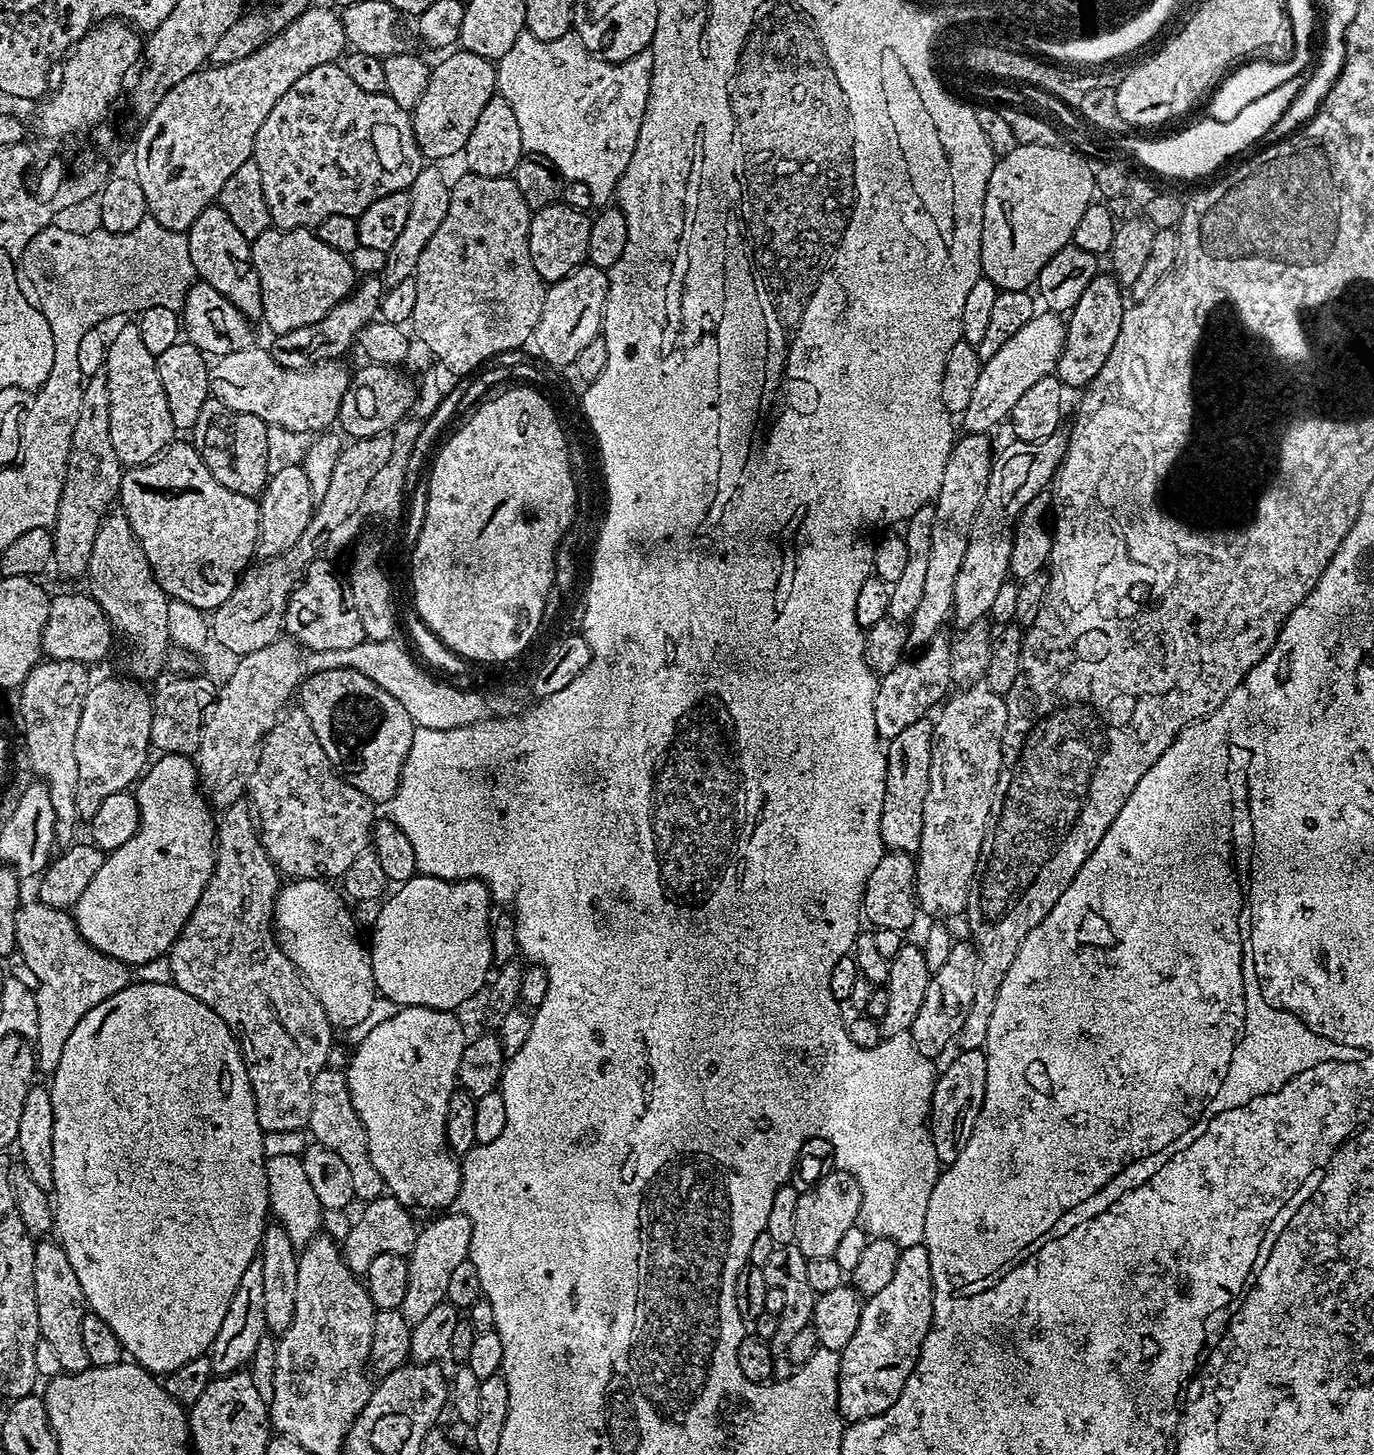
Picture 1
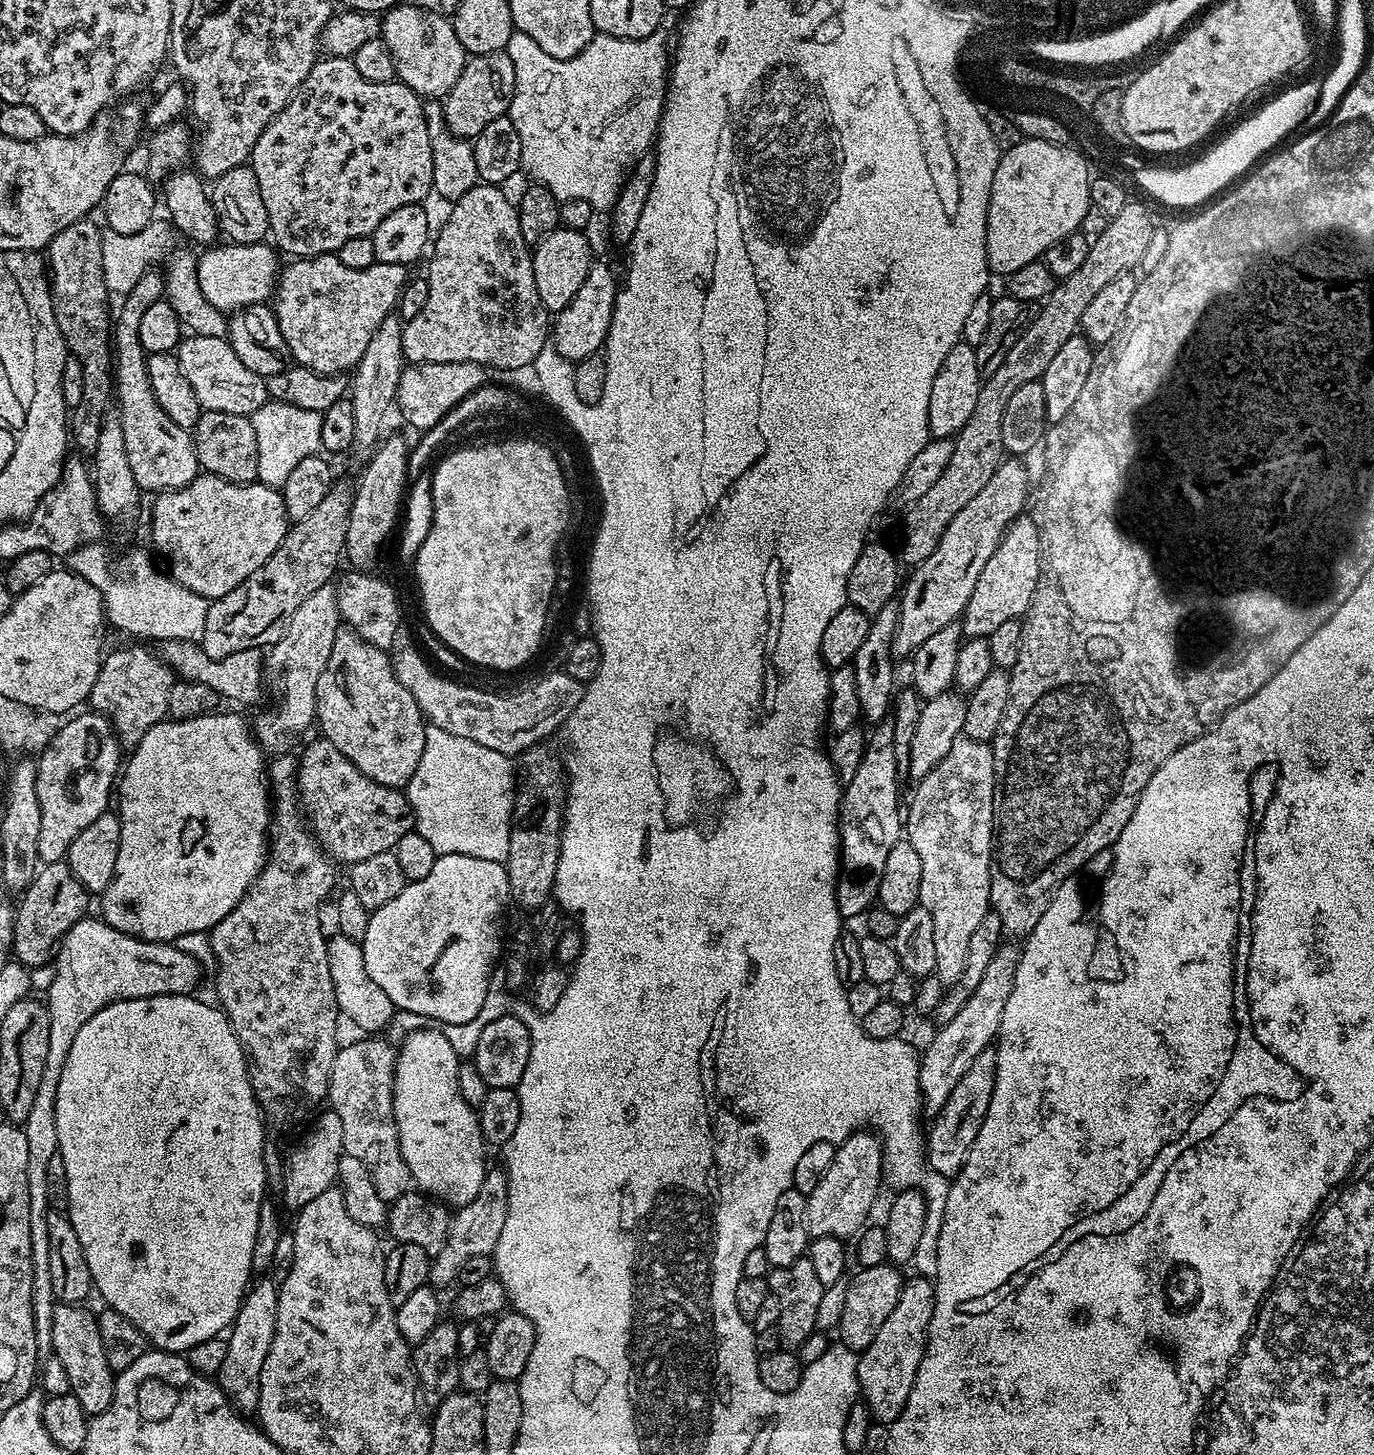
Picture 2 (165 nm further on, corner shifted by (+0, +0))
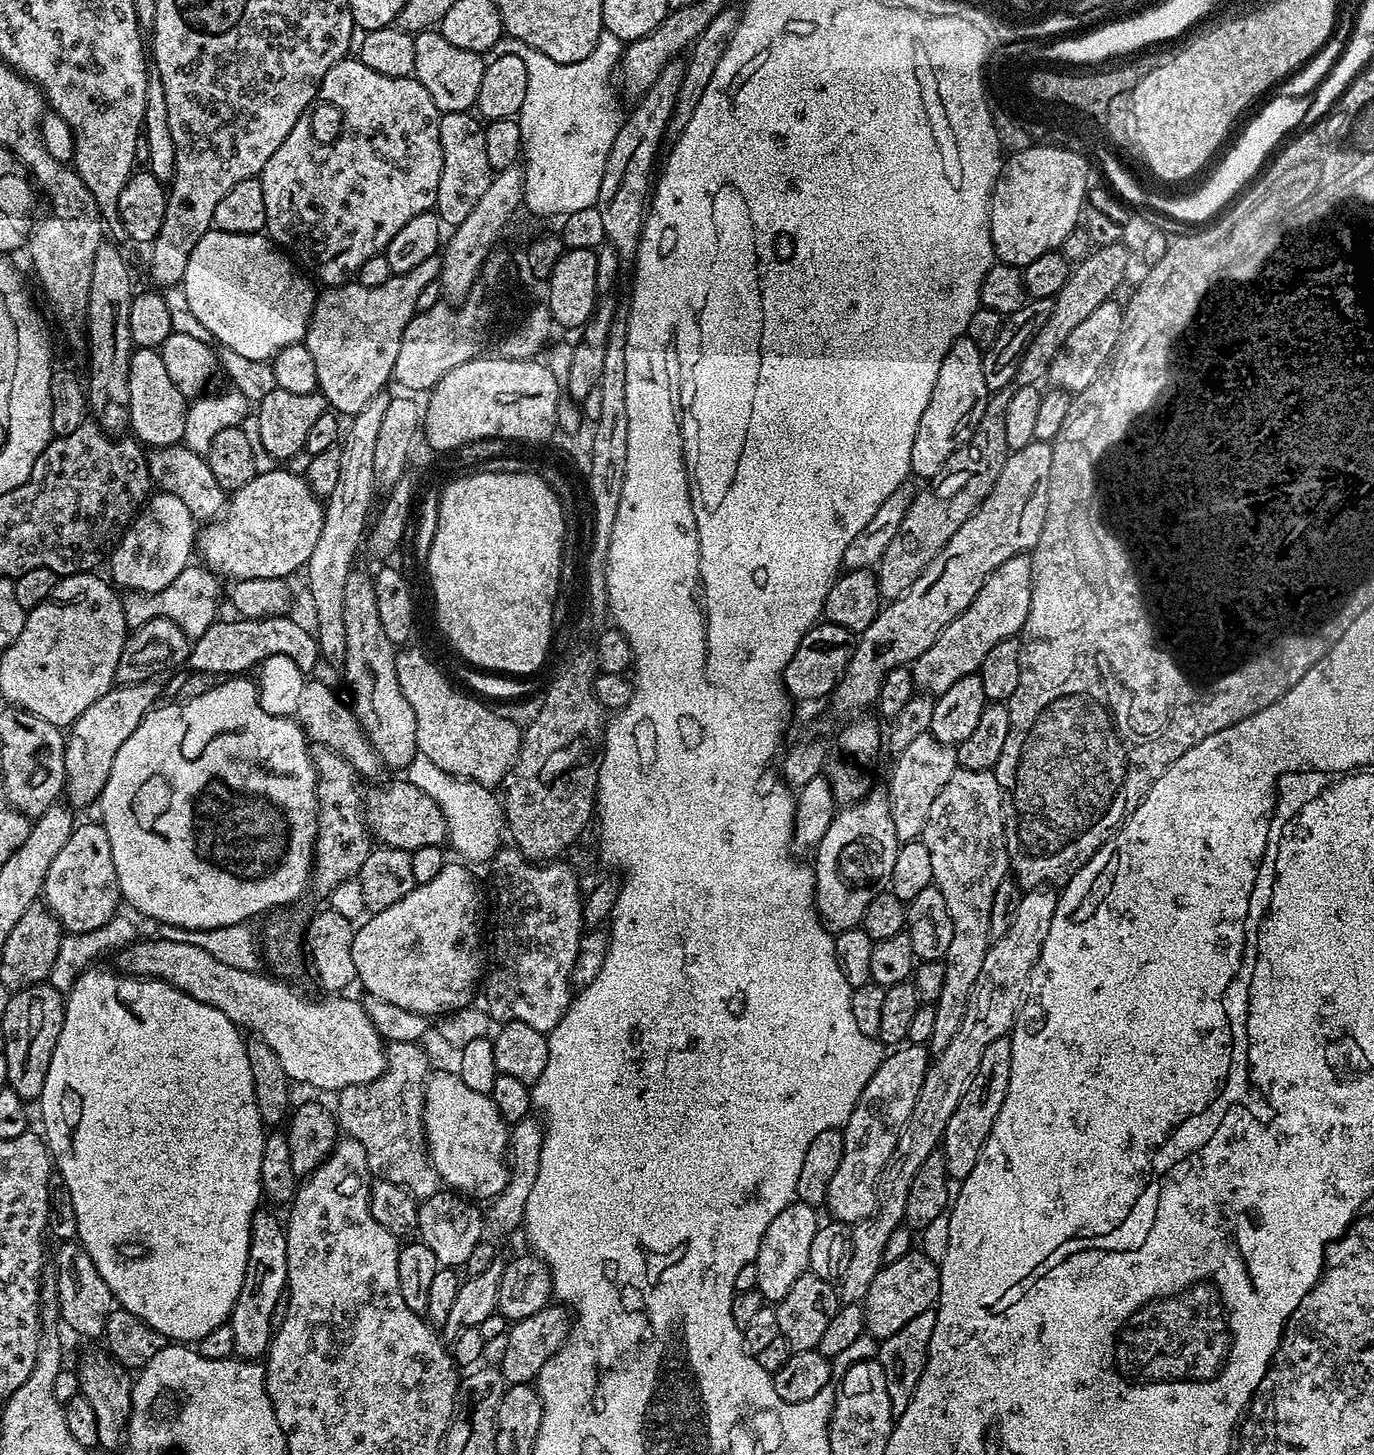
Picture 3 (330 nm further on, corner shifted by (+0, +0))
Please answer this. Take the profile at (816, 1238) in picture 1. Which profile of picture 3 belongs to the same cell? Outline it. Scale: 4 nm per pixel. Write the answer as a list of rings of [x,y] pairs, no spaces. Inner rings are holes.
[[[905,1043],[895,1050],[889,1051],[884,1060],[874,1070],[870,1082],[862,1090],[854,1110],[850,1114],[848,1123],[844,1125],[844,1153],[834,1178],[830,1181],[830,1190],[826,1201],[826,1209],[833,1221],[849,1226],[862,1222],[876,1213],[876,1183],[886,1166],[886,1162],[892,1157],[894,1146],[910,1118],[910,1110],[914,1110],[914,1102],[918,1102],[918,1090],[922,1090],[924,1075],[928,1072],[930,1052],[925,1045]]]

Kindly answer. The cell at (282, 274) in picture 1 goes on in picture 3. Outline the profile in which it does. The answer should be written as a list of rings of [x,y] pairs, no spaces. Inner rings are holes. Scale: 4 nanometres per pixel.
[[[434,255],[426,258],[422,266],[414,266],[414,270],[393,274],[382,286],[362,286],[355,282],[345,282],[329,287],[317,295],[308,332],[302,342],[314,358],[314,366],[318,370],[316,386],[329,409],[335,410],[341,417],[351,418],[362,410],[362,406],[366,406],[366,402],[370,402],[370,398],[389,387],[387,384],[392,380],[394,358],[398,358],[402,334],[417,313],[418,294],[422,294],[425,286],[437,283],[440,262],[441,257]]]

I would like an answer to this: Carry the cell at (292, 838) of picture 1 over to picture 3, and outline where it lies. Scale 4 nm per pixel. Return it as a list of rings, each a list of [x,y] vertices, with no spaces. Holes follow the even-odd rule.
[[[400,778],[389,788],[372,786],[362,796],[362,815],[373,841],[390,848],[401,848],[407,852],[418,850],[422,846],[443,845],[448,835],[446,818],[430,798],[418,786],[409,784],[407,779]]]

